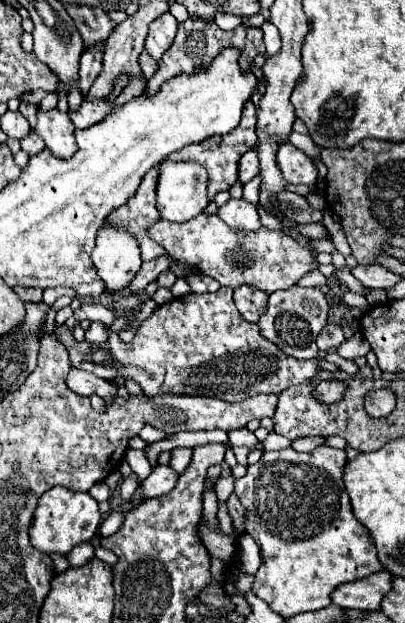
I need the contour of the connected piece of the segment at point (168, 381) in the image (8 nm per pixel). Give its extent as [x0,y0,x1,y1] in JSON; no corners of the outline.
[53,288,317,402]

